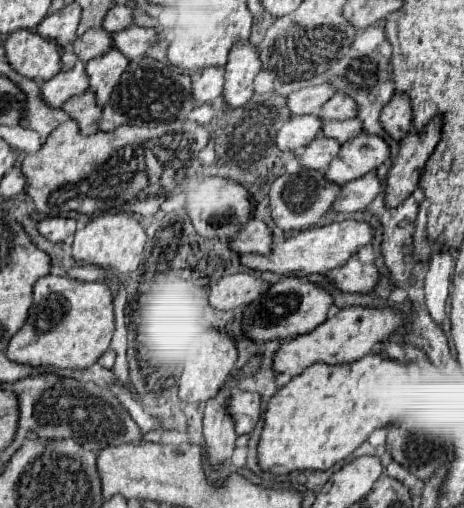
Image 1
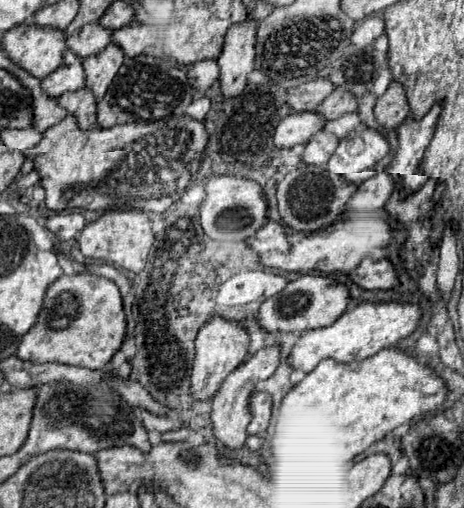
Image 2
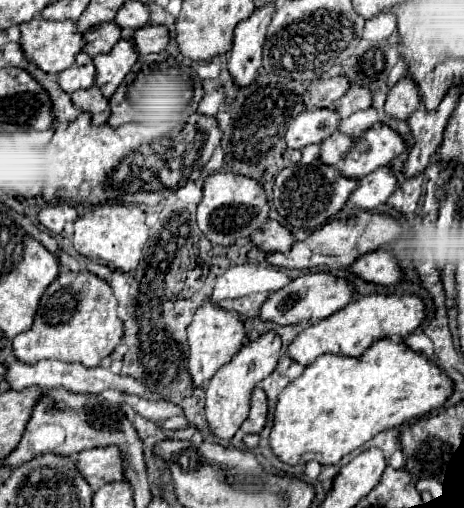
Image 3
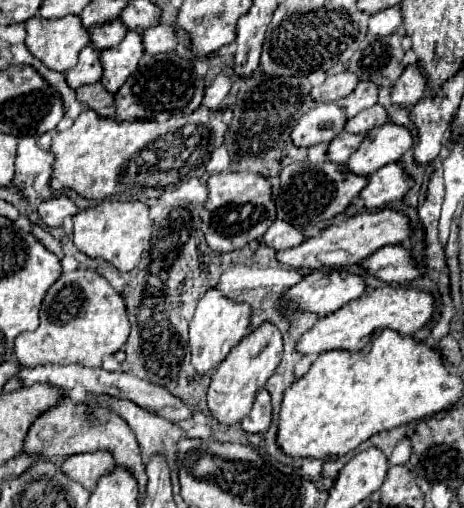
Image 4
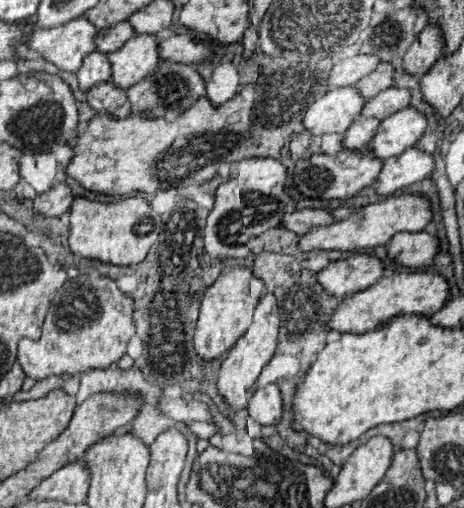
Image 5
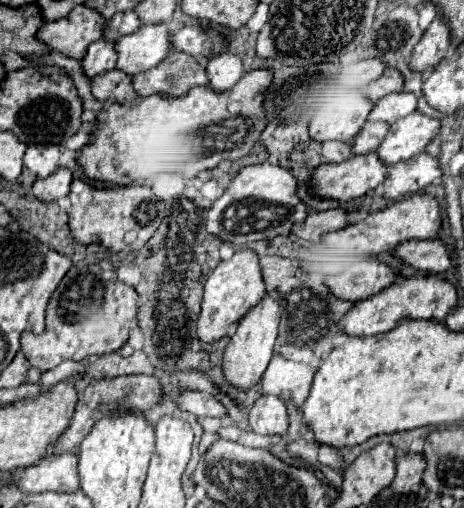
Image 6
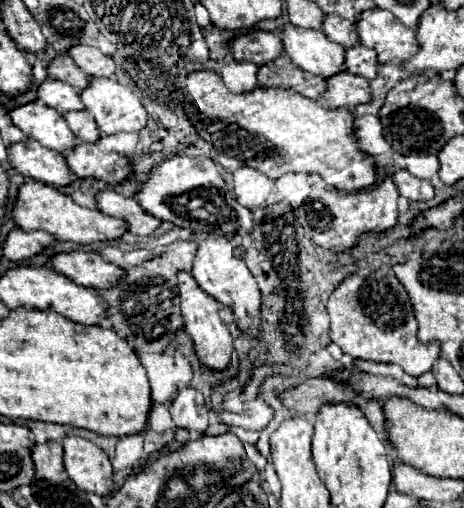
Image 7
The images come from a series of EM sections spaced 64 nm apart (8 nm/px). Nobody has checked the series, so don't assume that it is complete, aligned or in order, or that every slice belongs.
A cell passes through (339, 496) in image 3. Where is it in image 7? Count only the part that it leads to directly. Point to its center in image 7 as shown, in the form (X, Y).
(88, 466)

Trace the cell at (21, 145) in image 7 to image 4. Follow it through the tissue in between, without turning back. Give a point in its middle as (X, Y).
(390, 184)

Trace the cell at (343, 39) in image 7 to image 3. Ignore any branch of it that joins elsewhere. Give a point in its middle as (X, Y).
(99, 40)

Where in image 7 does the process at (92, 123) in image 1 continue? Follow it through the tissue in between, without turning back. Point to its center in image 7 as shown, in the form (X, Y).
(344, 90)

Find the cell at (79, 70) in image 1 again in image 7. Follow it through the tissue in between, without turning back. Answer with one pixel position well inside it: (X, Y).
(360, 61)

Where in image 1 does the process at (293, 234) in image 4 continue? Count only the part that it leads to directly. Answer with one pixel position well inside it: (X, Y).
(256, 238)

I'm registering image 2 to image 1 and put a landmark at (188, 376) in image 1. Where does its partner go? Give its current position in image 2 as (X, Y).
(196, 377)

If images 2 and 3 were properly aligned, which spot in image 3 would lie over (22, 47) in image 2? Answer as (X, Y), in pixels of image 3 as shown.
(30, 48)

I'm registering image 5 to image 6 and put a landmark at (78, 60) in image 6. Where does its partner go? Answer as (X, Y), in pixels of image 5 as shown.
(78, 69)

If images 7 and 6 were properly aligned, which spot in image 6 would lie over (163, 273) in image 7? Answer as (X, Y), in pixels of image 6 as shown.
(298, 281)

